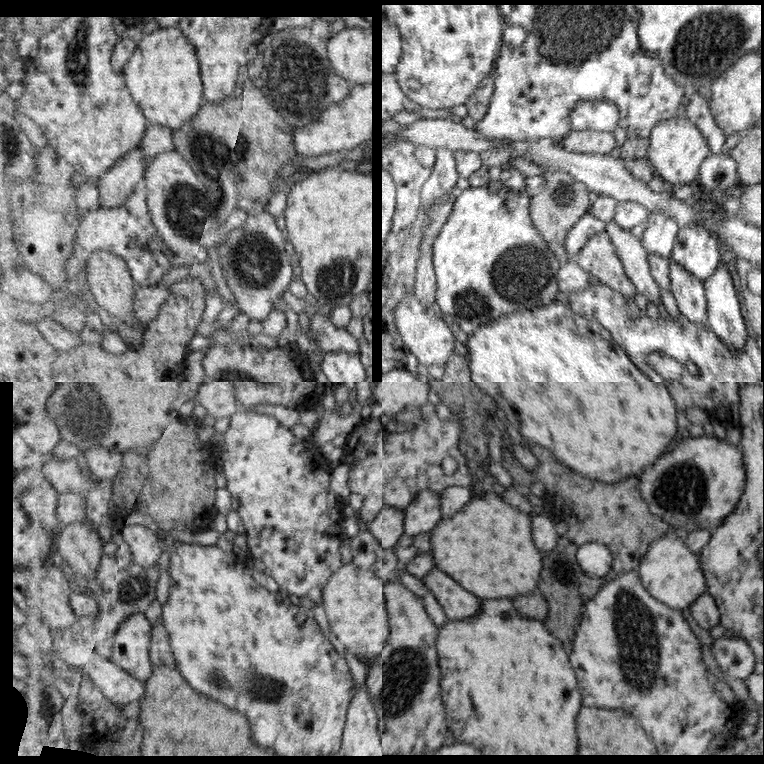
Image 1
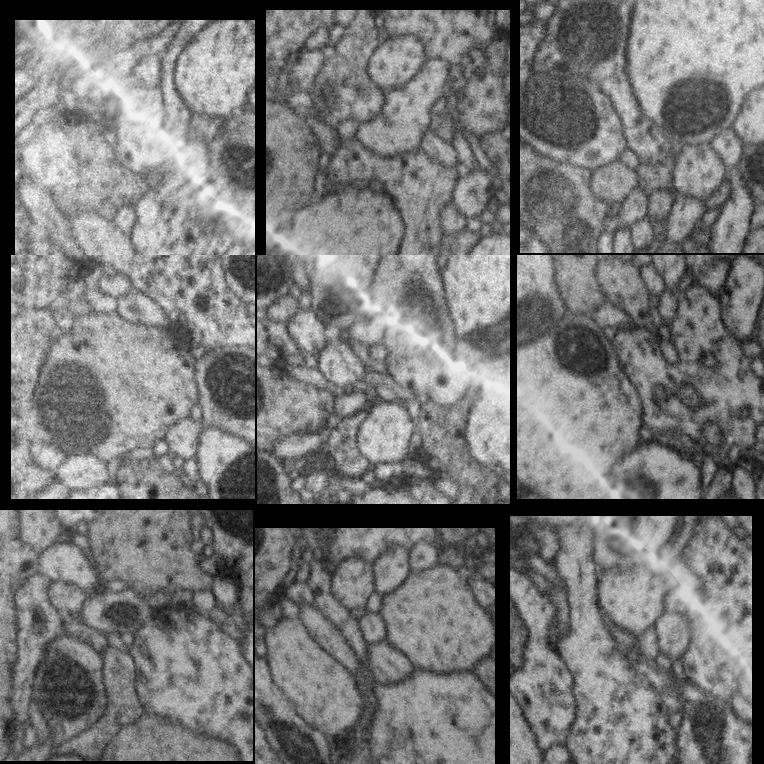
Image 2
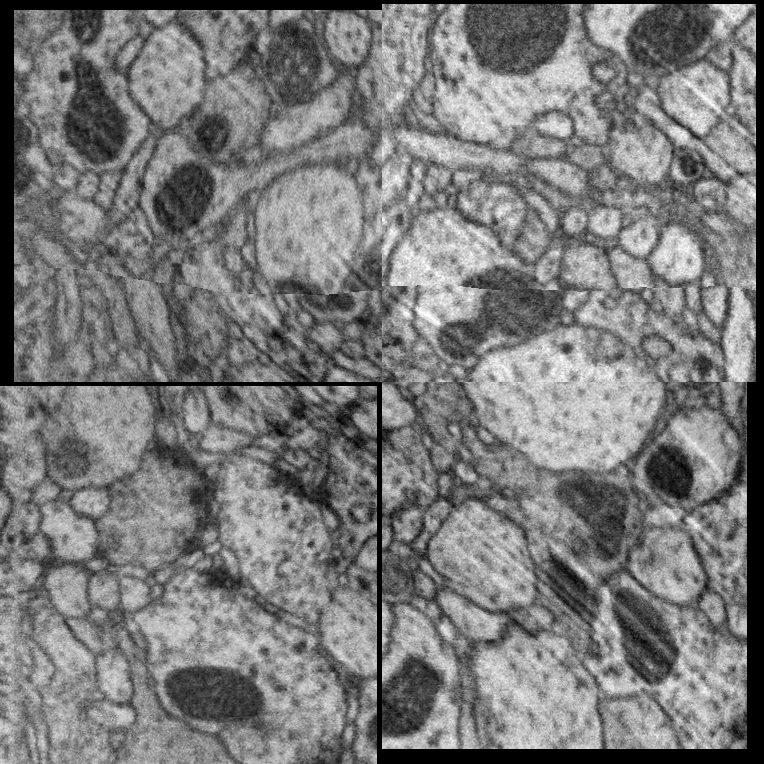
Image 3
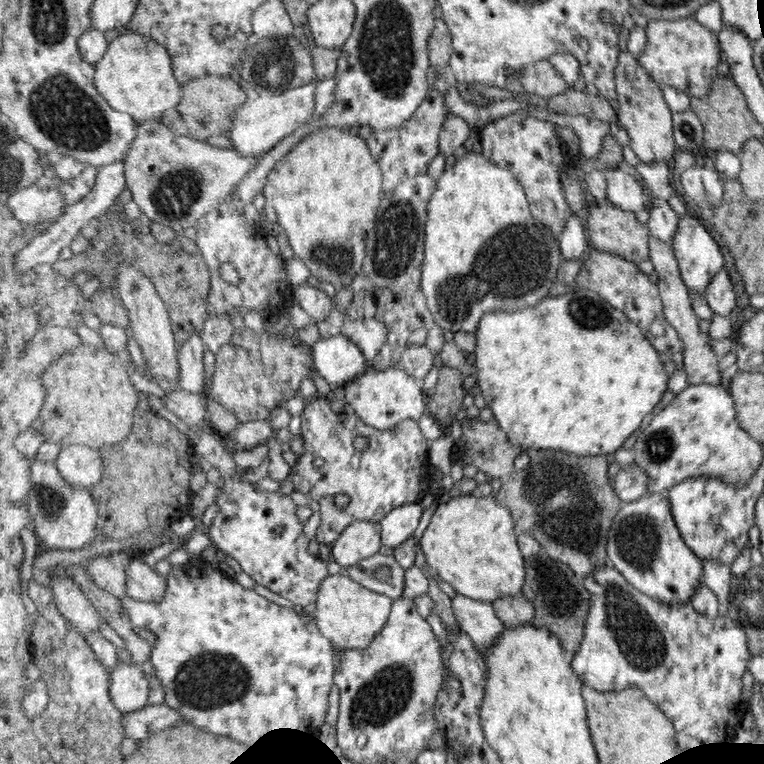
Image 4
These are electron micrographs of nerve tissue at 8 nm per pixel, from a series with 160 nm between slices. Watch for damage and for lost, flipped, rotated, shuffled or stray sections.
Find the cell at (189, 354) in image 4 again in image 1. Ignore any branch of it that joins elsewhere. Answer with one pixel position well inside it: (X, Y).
(219, 398)

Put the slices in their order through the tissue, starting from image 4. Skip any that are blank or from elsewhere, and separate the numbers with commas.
4, 3, 1, 2

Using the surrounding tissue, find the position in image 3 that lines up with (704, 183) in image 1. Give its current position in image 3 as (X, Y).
(679, 175)

